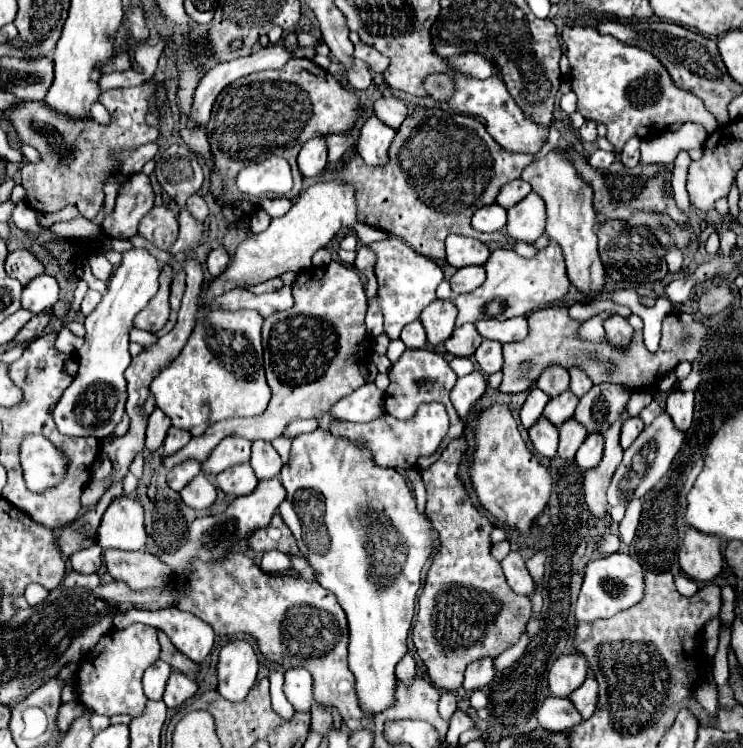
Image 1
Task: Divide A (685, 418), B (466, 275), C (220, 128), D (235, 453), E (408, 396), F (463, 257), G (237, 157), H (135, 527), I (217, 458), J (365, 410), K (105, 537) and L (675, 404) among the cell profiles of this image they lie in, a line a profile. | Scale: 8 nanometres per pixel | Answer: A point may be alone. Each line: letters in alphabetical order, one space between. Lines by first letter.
A L
B
C G
D I
E
F
H K
J

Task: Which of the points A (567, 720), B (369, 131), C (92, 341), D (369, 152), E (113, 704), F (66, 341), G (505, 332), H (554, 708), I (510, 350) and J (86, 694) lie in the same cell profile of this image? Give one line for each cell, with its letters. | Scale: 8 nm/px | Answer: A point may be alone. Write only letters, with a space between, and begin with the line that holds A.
A H
B D
C
E J
F
G
I

